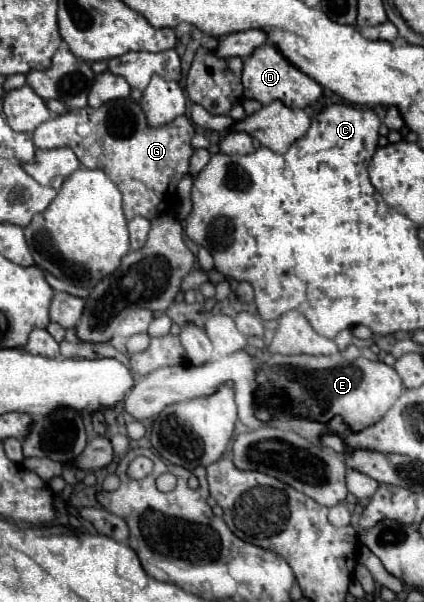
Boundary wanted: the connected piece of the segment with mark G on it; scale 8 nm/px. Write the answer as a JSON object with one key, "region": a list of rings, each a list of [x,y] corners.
{"region":[[[125,97],[125,99],[109,101],[109,103],[101,105],[99,109],[85,107],[85,109],[75,109],[75,111],[67,111],[63,115],[51,117],[49,121],[41,123],[33,131],[33,143],[35,143],[37,149],[71,147],[83,167],[101,169],[115,183],[115,187],[123,195],[123,213],[125,213],[127,219],[133,219],[137,215],[141,215],[145,219],[155,219],[159,215],[163,215],[171,207],[171,203],[177,197],[177,185],[189,171],[189,159],[191,159],[193,151],[195,151],[191,147],[193,135],[195,135],[195,125],[185,115],[177,117],[169,125],[151,127],[147,123],[145,113],[139,107],[139,103]]]}

